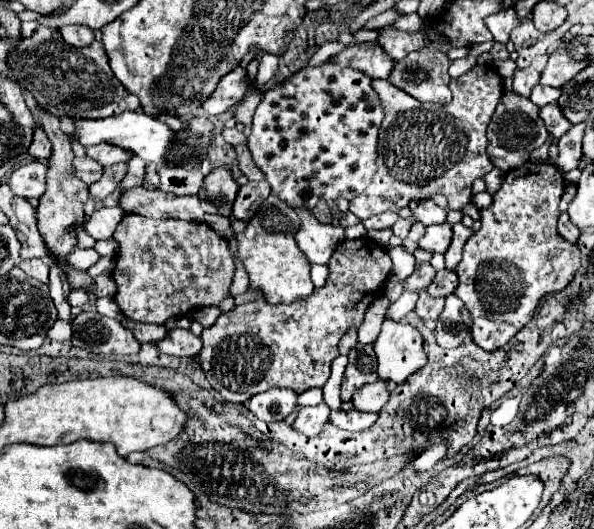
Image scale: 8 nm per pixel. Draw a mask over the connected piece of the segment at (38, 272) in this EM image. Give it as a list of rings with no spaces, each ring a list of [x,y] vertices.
[[[25,259],[19,263],[19,267],[33,279],[39,279],[41,283],[49,281],[49,267],[43,259]]]

